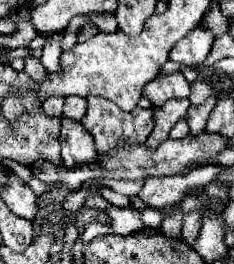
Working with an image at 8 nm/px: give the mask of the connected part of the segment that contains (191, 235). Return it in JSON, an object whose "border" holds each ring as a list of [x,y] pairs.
{"border":[[[194,211],[194,213],[184,215],[184,219],[182,219],[182,239],[184,239],[186,243],[190,243],[190,245],[194,245],[196,237],[198,237],[200,217],[202,217],[202,213],[200,213],[200,211]]]}

